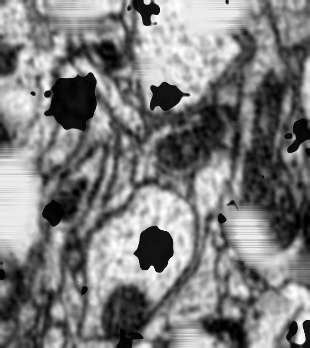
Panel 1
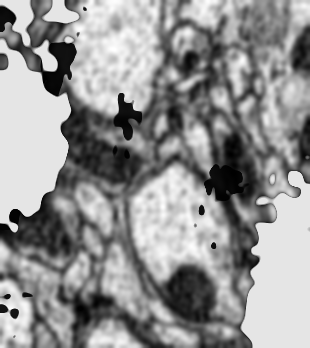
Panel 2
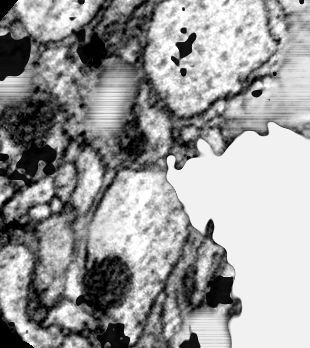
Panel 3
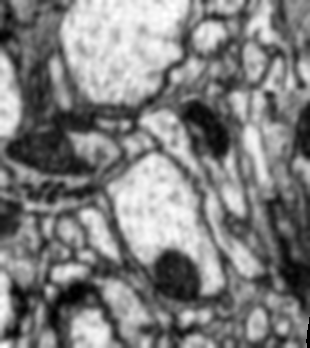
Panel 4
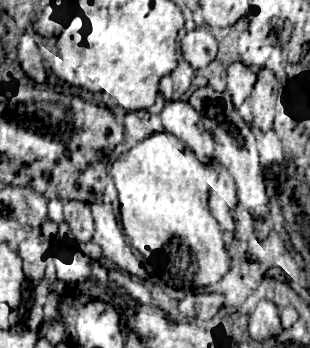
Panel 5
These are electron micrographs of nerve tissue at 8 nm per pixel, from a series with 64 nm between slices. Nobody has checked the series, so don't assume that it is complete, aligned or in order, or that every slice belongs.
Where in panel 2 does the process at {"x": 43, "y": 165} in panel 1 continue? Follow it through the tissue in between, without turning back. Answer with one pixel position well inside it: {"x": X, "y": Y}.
{"x": 245, "y": 110}

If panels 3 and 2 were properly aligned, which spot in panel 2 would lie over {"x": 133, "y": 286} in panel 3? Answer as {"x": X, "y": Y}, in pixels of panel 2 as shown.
{"x": 211, "y": 272}

